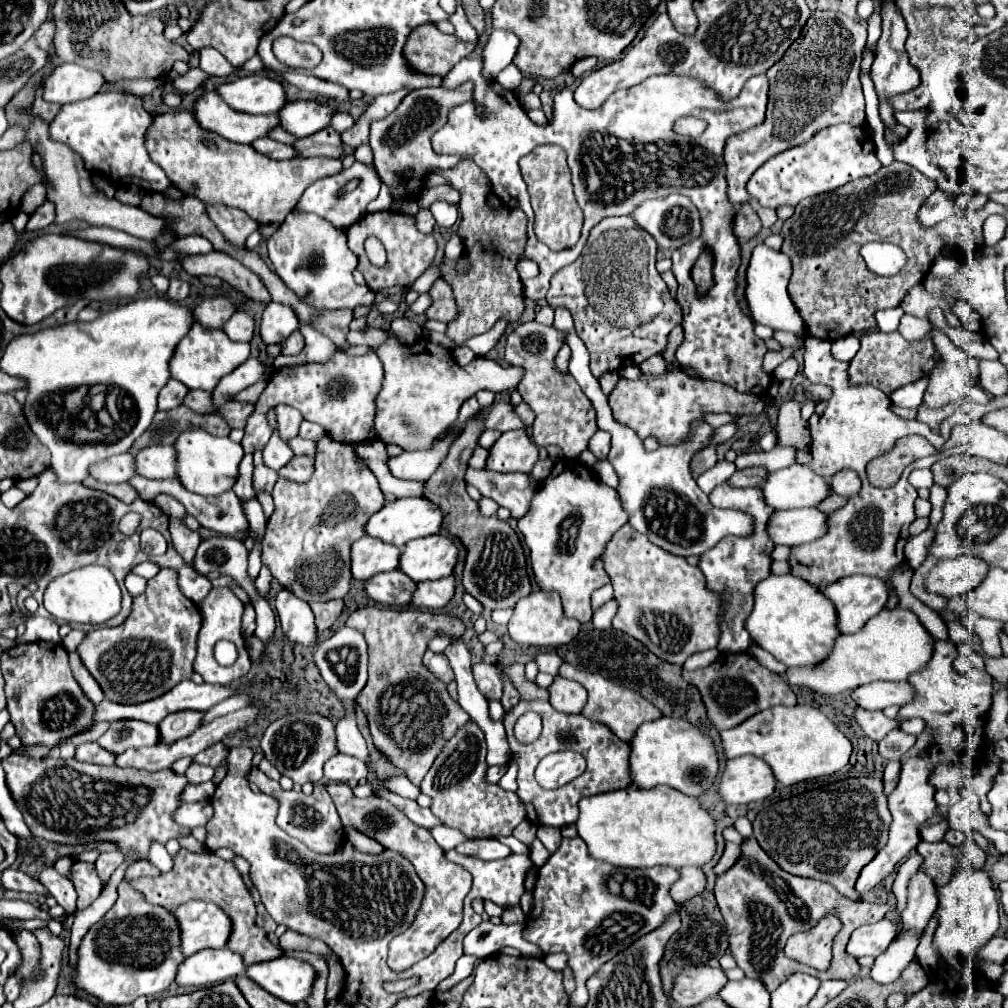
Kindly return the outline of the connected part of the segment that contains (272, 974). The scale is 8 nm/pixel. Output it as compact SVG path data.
M282 954L274 960L248 966L246 976L268 990L272 996L296 1004L310 994L316 970L308 962Z

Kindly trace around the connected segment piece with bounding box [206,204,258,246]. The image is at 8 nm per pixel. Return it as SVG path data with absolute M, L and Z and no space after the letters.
M206 206L210 220L218 226L218 230L224 234L224 238L228 242L232 242L234 246L242 246L244 240L258 229L258 224L248 216L244 216L242 210L236 208L228 208L228 206Z

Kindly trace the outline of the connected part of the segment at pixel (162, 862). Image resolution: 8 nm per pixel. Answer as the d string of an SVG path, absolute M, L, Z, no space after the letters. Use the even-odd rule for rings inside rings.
M152 844L150 852L148 852L148 862L154 864L156 868L160 868L162 872L168 872L172 868L172 856L168 854L168 850L162 844Z

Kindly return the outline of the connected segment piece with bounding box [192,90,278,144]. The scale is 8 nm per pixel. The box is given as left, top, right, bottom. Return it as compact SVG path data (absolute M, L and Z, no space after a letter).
M214 90L204 92L192 108L200 128L216 132L226 140L250 144L256 138L266 136L268 130L278 126L278 116L250 116L232 110Z

